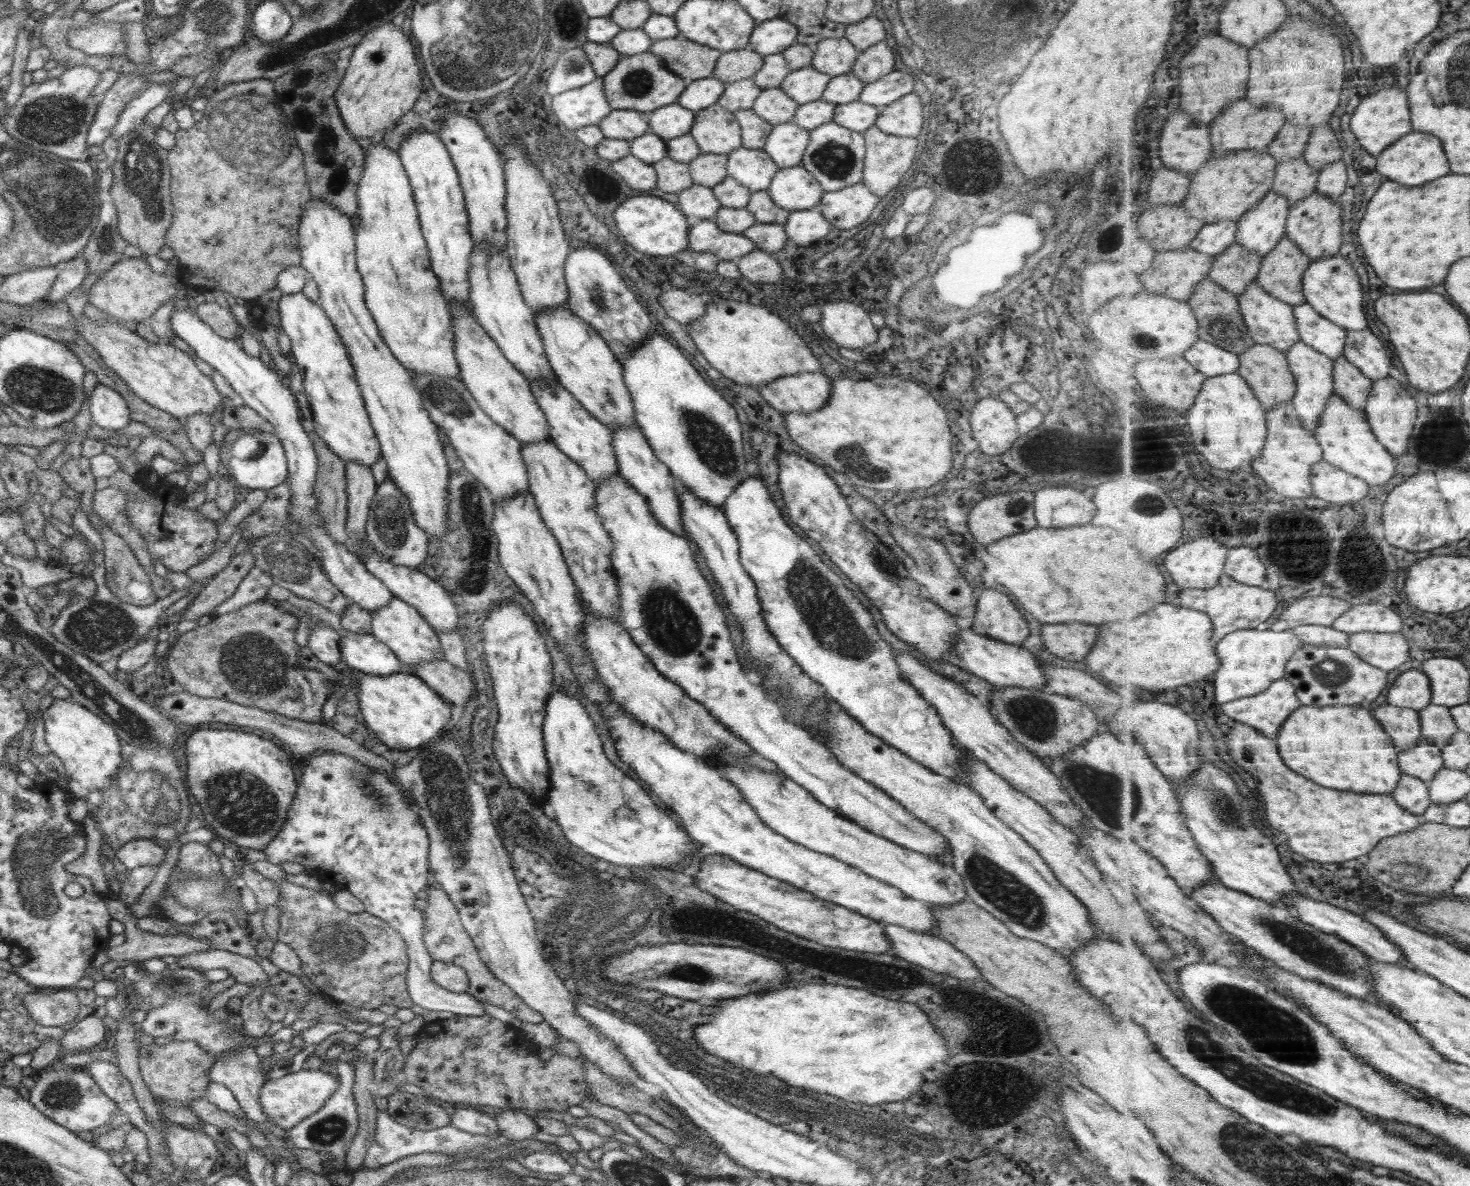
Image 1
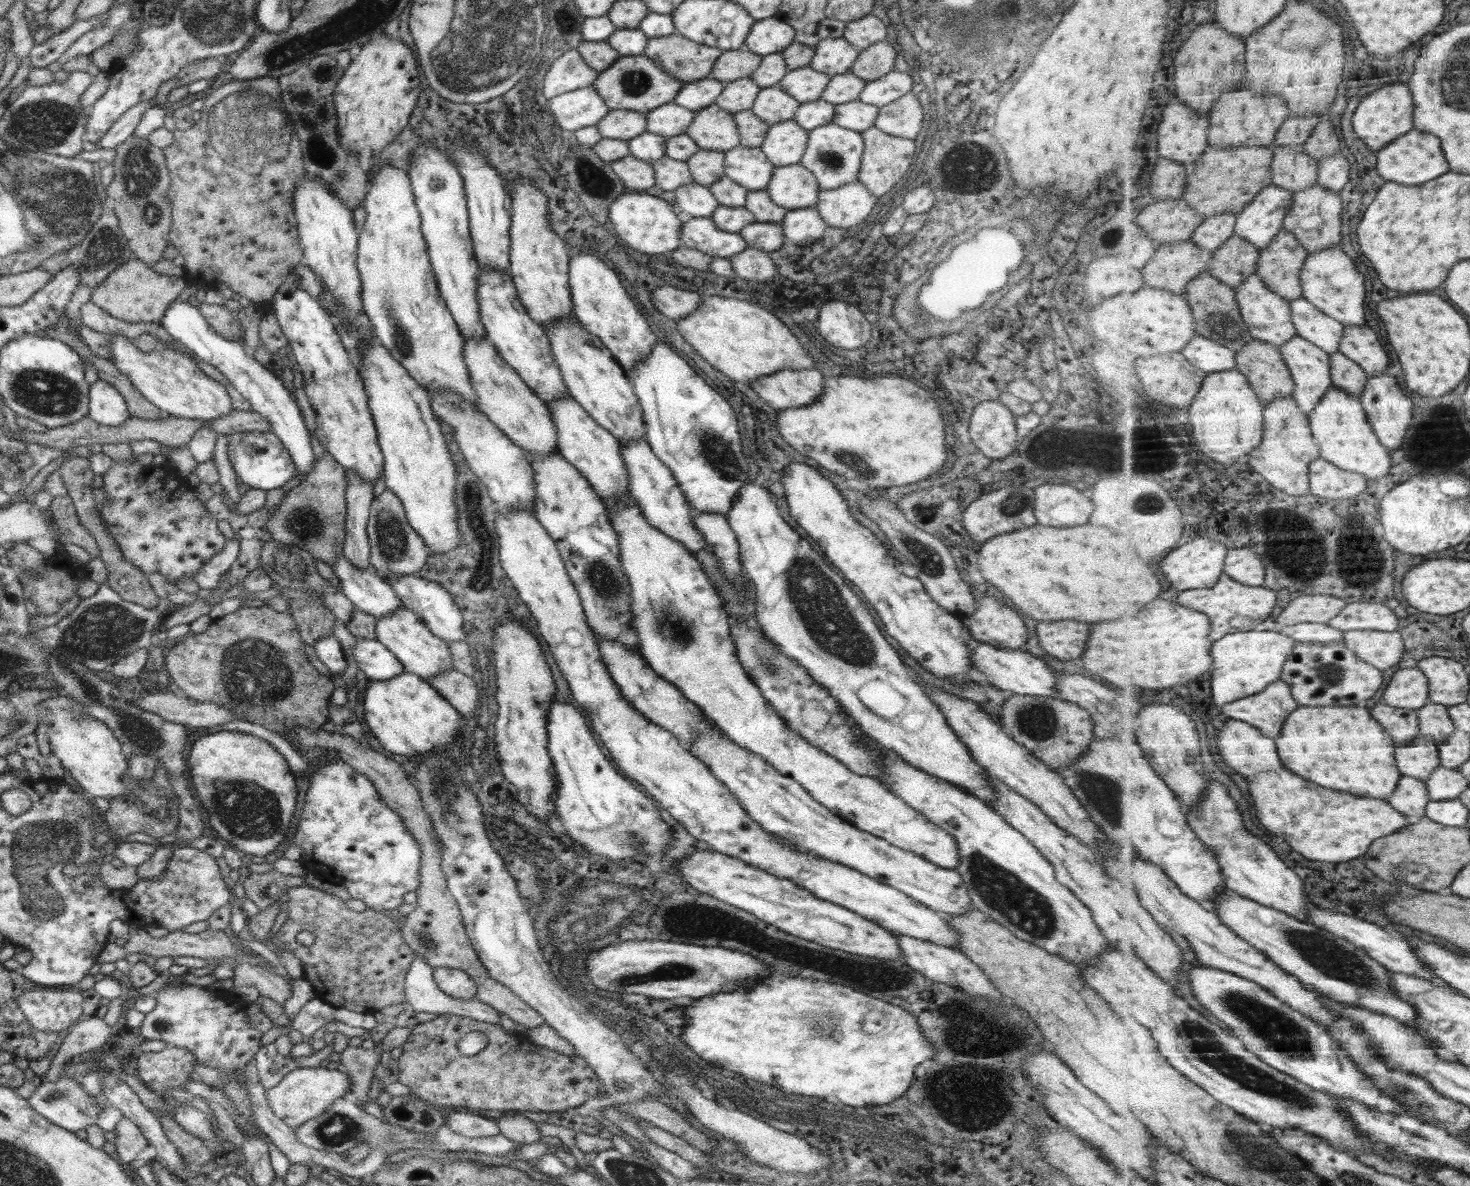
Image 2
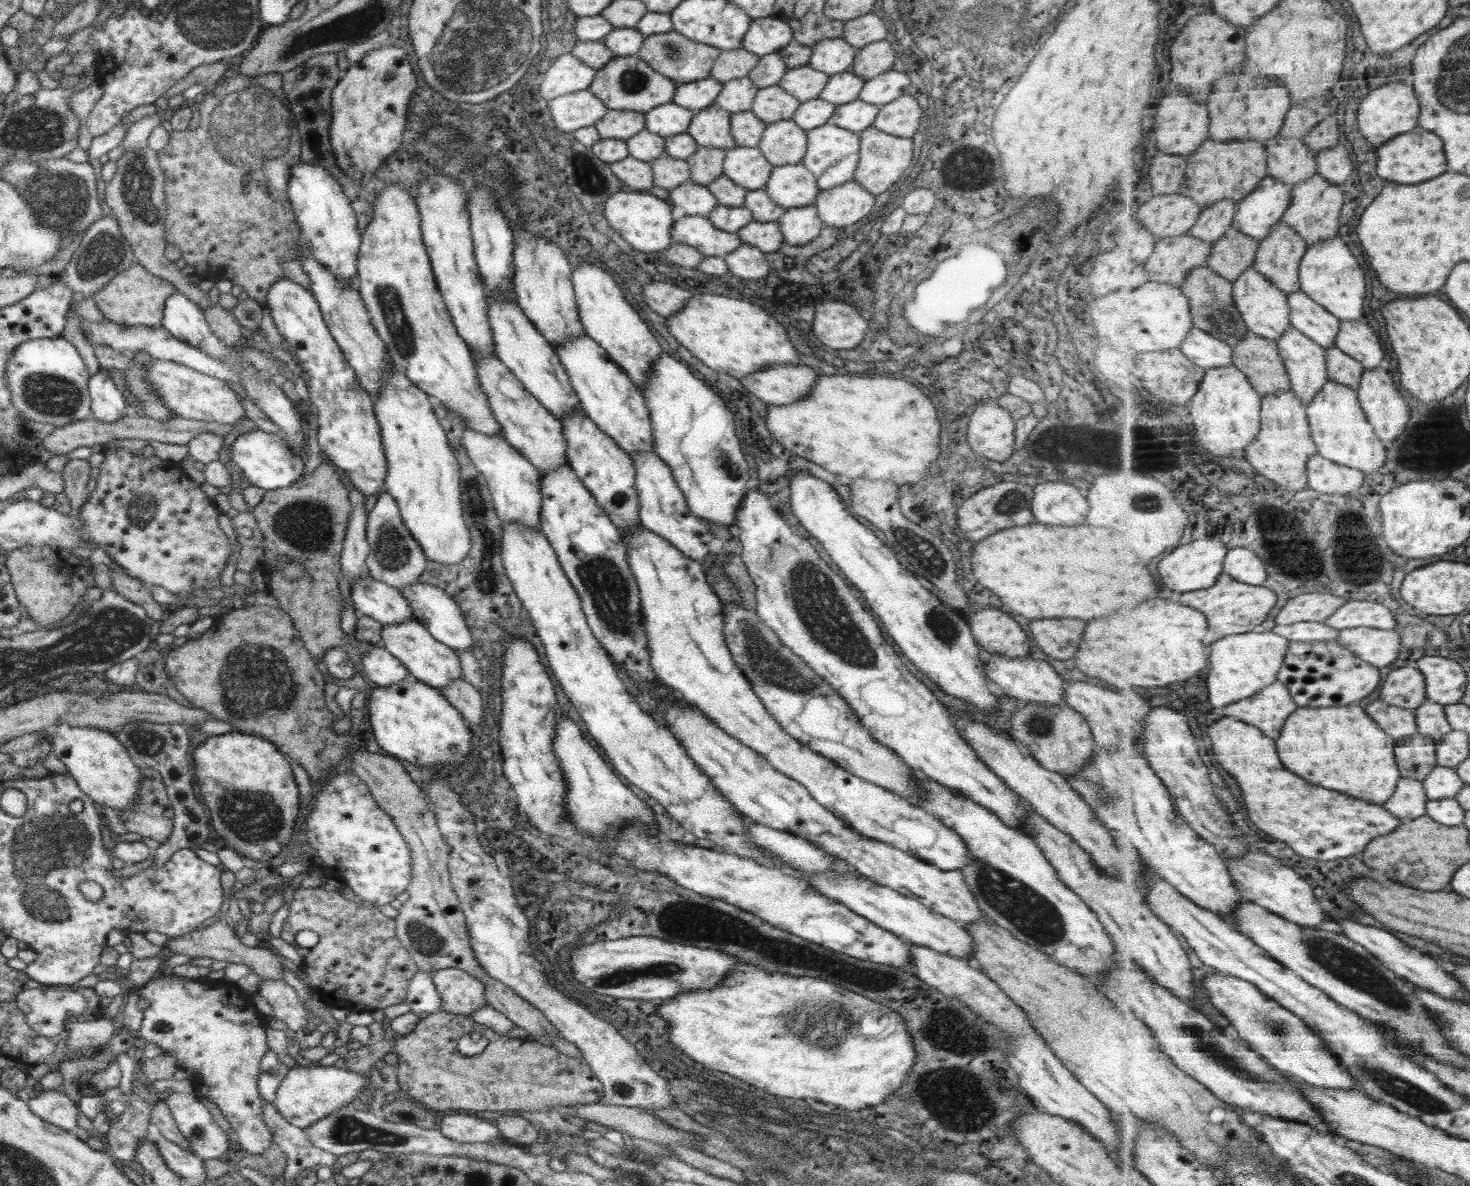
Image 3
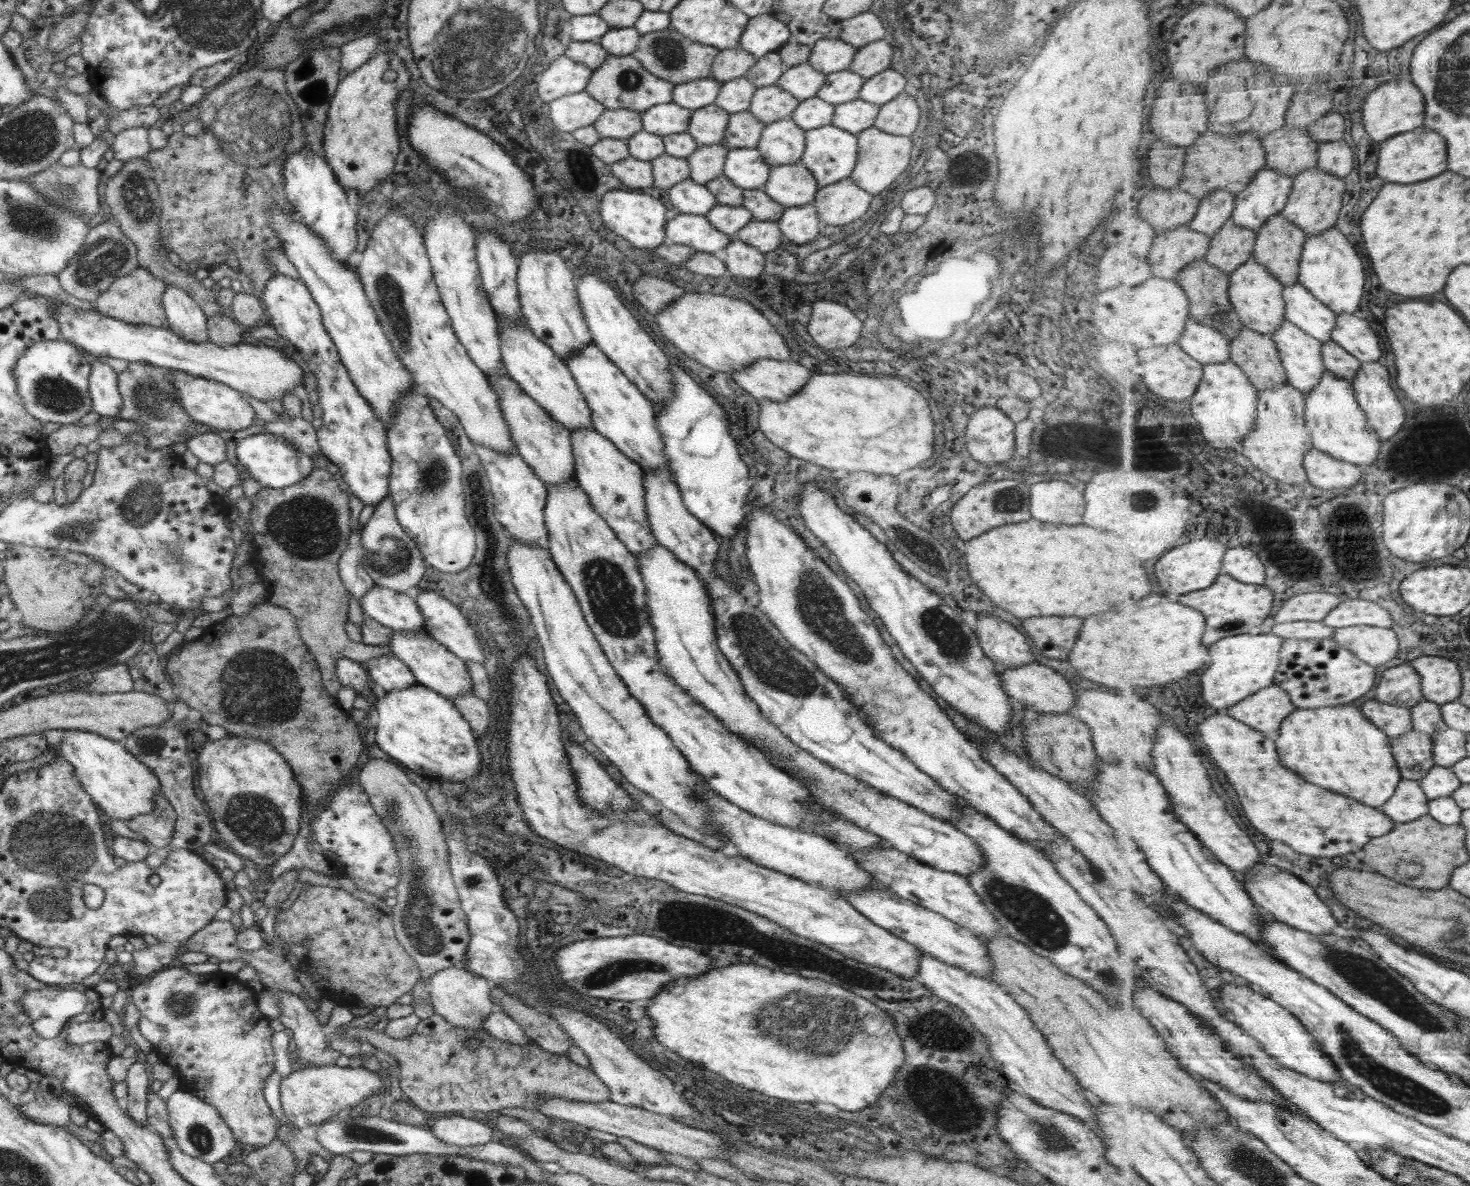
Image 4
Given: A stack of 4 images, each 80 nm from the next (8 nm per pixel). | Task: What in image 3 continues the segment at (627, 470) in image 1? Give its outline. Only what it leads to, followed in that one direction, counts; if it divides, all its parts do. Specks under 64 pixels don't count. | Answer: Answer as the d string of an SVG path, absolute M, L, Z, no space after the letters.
M651 450L635 452L630 456L636 471L635 487L640 503L641 526L668 541L689 560L708 561L708 544L713 540L712 533L698 516L689 511L685 496L672 476L671 468Z

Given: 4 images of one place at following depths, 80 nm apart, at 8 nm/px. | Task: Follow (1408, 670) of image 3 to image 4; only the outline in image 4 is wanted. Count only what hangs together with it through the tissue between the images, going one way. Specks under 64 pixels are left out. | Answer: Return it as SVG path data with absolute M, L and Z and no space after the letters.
M1413 664L1391 667L1381 676L1375 699L1412 709L1425 700L1423 676Z

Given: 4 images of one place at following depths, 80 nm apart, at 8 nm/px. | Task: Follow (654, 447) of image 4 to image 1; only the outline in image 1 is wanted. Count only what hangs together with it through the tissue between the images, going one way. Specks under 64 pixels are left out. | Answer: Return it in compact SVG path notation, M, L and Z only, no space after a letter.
M568 306L547 308L542 312L534 312L535 323L544 346L550 366L555 372L555 378L580 404L604 426L611 431L621 426L637 426L635 421L635 408L627 389L622 367L614 356L606 341L585 320L582 320Z

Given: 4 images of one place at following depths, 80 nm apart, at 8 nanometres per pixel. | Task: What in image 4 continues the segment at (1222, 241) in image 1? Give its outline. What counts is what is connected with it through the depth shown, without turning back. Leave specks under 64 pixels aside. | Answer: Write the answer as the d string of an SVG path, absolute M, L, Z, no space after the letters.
M1221 188L1205 196L1201 201L1198 215L1189 224L1189 227L1198 232L1208 233L1211 238L1214 238L1233 218L1236 212L1237 197L1227 188Z

